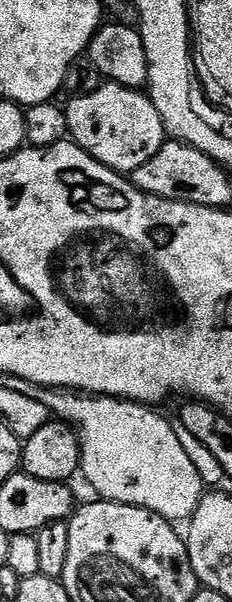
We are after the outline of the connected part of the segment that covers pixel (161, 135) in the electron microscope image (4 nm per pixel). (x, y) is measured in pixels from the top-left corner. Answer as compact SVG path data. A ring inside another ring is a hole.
M107 81L96 92L80 94L71 97L69 101L70 103L65 103L64 109L70 128L69 137L74 145L100 160L100 164L117 170L120 174L133 175L136 168L148 164L148 160L152 160L152 156L156 156L156 152L160 152L162 145L168 141L166 126L162 123L156 104L151 100L149 93L141 89L119 86L117 82Z

